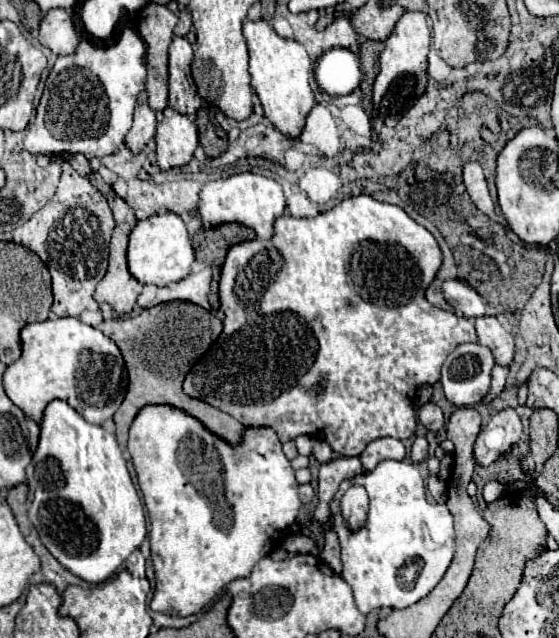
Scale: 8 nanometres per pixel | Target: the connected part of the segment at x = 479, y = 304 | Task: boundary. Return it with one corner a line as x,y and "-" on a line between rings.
444,280
442,294
444,294
446,302
462,316
466,316
466,318
484,316
486,304
484,304
482,296
472,286
468,286
464,280

